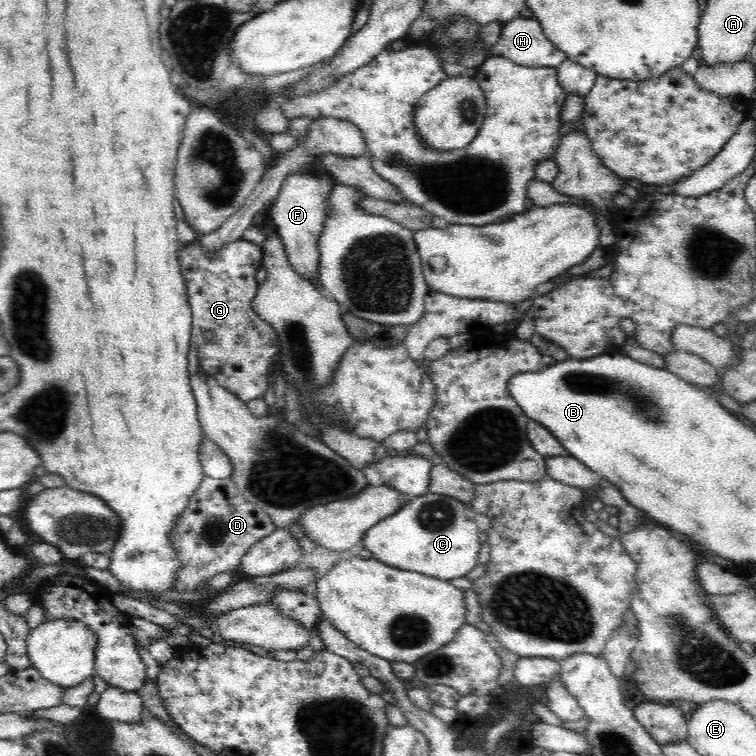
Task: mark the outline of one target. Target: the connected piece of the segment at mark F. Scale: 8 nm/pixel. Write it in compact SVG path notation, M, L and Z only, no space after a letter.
M292 172L285 176L279 196L272 202L272 208L270 208L270 218L276 226L276 233L280 235L280 241L284 245L292 269L300 277L313 282L318 289L321 289L318 280L318 245L325 220L328 218L324 206L324 199L327 196L322 193L322 188L323 184L318 176L312 176L310 172L308 174Z

